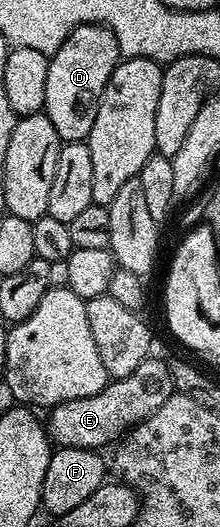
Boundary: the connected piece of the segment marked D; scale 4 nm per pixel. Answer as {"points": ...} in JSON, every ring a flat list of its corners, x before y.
{"points":[[82,24,77,26,65,38,65,42,49,58,49,78,45,78,45,102,43,112,53,122,53,130,57,130,60,141,86,141,89,130,93,130,93,118,97,118,97,106,101,102,101,94,119,64,119,43,111,28,103,24]]}

